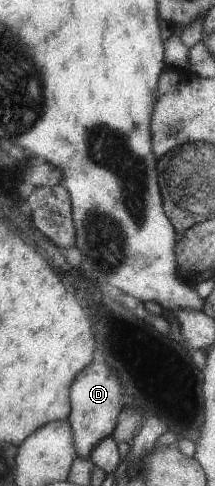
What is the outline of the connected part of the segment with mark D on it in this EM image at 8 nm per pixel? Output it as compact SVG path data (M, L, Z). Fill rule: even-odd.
M90 363L82 367L82 371L78 371L78 379L74 379L74 387L70 387L69 403L67 419L71 425L76 457L88 458L93 447L101 439L110 436L115 428L118 414L124 405L120 382L108 365Z

